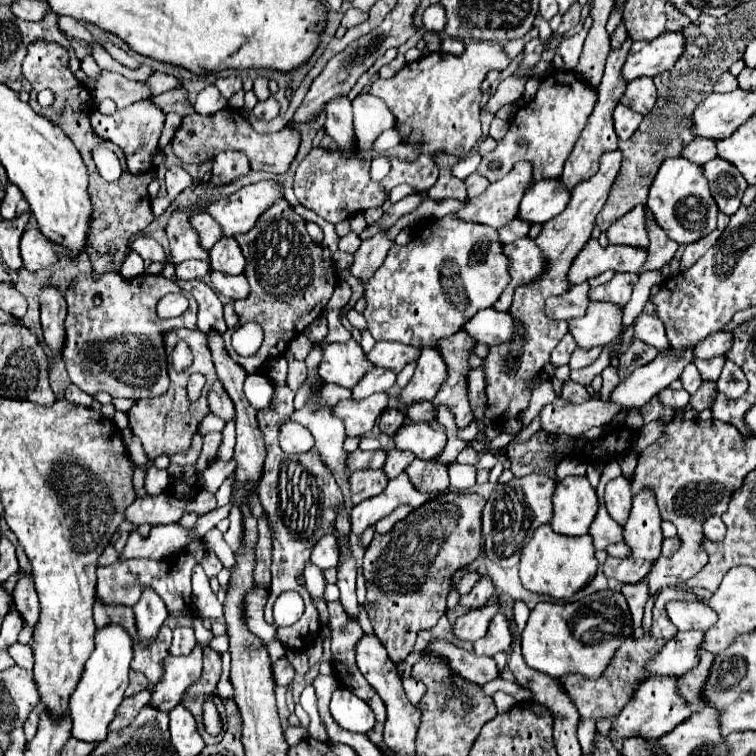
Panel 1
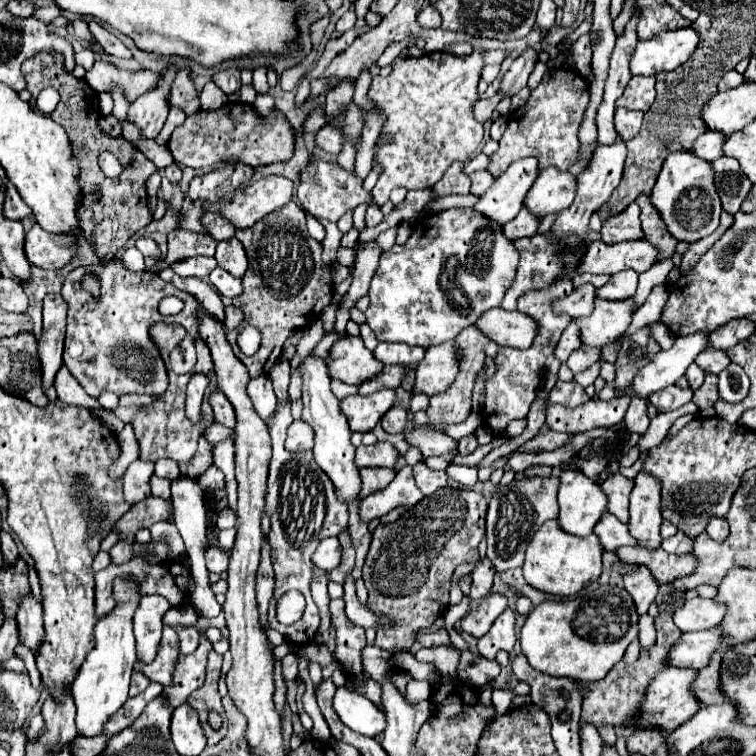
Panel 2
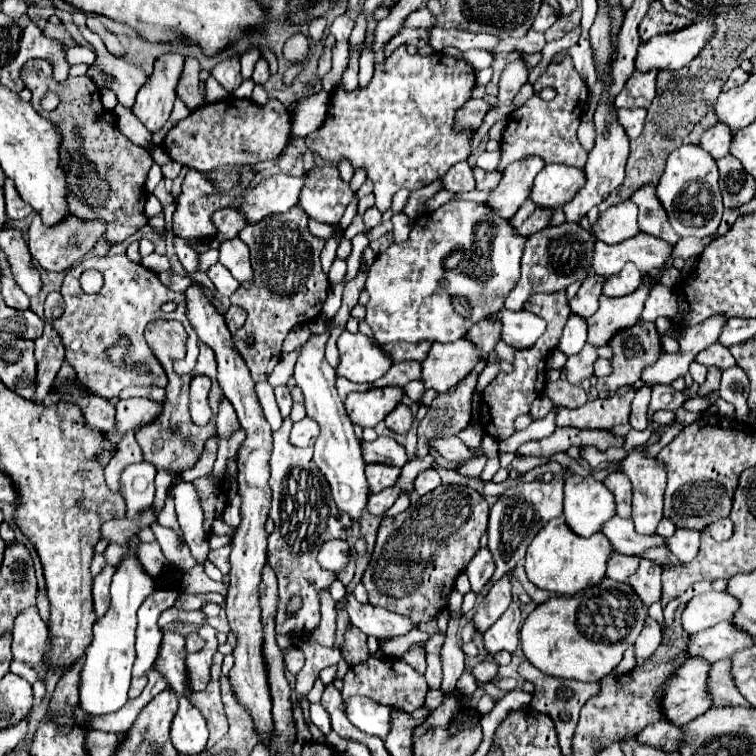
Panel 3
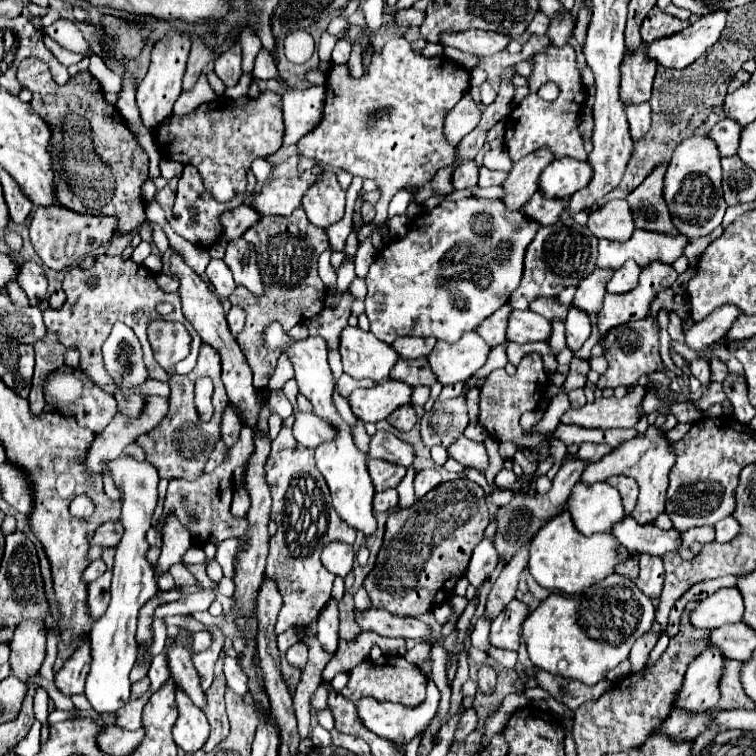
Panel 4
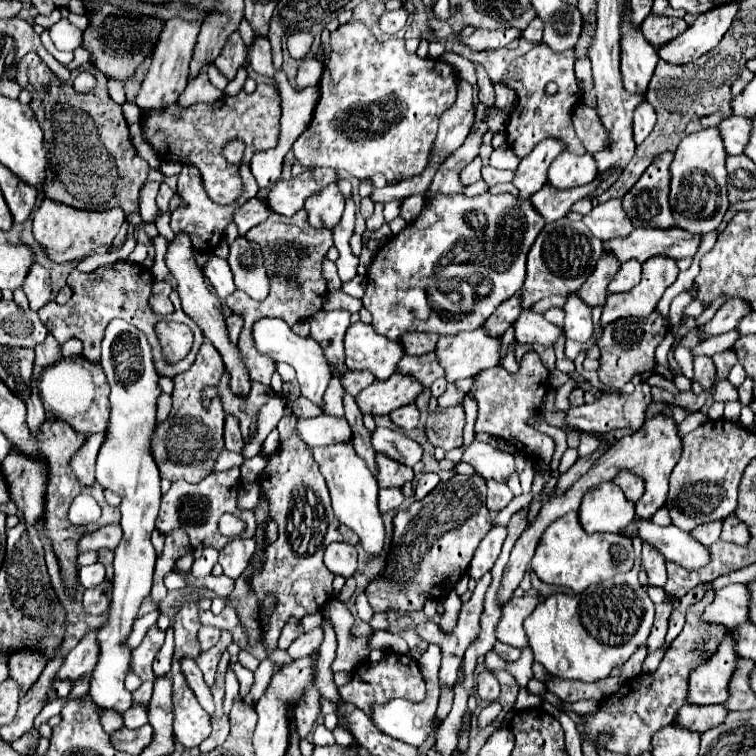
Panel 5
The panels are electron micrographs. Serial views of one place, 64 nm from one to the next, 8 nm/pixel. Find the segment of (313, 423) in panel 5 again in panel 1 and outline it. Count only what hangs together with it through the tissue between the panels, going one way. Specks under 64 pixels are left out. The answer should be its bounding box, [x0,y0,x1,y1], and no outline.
[278,422,314,454]

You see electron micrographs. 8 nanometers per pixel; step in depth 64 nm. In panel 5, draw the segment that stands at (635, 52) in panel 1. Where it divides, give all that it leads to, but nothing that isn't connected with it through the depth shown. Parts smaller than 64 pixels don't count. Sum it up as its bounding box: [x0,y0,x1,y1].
[656,2,738,66]

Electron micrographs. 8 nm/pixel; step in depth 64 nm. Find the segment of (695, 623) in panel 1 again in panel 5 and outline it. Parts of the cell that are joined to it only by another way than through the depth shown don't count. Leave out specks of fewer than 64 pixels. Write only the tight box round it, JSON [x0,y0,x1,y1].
[700,584,750,628]

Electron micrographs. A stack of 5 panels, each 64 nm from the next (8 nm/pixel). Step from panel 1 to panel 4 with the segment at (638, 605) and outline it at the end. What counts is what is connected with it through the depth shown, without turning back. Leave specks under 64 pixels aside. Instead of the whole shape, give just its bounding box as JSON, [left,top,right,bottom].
[636,554,664,600]

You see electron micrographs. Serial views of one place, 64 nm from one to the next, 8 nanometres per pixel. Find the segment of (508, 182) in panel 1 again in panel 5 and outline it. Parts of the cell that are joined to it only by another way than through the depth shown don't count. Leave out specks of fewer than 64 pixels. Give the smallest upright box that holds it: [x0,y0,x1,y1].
[512,140,564,200]

